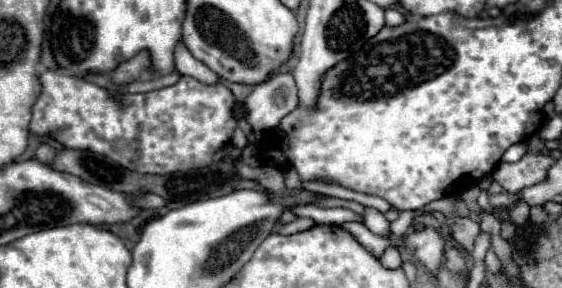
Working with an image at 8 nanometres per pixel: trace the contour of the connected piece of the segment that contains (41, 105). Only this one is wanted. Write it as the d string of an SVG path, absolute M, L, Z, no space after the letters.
M44 70L40 76L40 96L32 106L32 122L30 130L34 136L48 136L72 150L88 150L106 158L112 158L116 164L126 170L140 174L156 174L166 176L174 172L196 170L212 164L218 148L226 146L232 140L234 128L238 120L232 114L232 106L236 102L234 94L222 82L208 86L198 82L196 78L182 76L174 86L146 92L146 94L114 94L112 90L100 88L88 80L66 76L54 70Z

